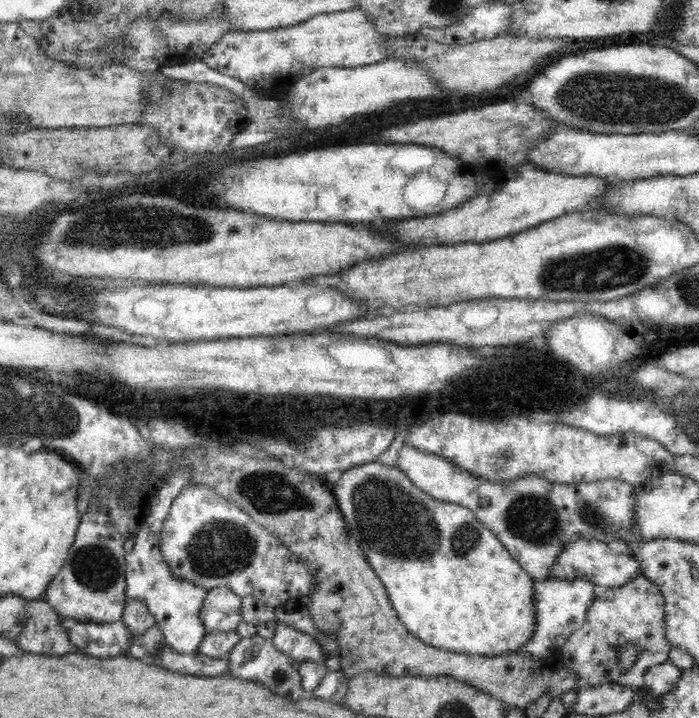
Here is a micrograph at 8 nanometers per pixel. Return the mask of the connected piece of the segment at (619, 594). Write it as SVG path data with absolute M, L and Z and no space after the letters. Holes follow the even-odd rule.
M645 576L630 579L619 587L595 585L595 599L591 603L586 620L560 650L563 666L578 678L578 689L607 683L628 686L632 690L645 687L646 671L668 661L672 649L663 632L666 602L658 585ZM630 643L636 644L636 664L628 670L620 670L617 654Z

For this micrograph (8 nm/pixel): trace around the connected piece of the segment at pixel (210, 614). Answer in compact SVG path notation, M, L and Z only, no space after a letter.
M228 587L210 589L204 598L200 619L206 627L206 634L217 631L236 630L242 622L242 597Z

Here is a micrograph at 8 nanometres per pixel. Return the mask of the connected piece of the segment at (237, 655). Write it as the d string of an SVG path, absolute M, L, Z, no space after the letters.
M254 635L241 638L240 642L234 646L234 650L226 657L228 659L228 670L232 676L242 678L242 680L252 680L260 682L266 688L274 690L280 696L290 696L294 700L302 698L301 674L299 671L300 663L287 654L274 647L272 639L263 638L260 635Z

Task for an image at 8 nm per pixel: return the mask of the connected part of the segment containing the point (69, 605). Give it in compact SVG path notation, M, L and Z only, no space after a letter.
M98 497L92 501L86 512L81 516L80 526L76 532L74 545L71 547L68 558L60 573L47 586L46 600L58 611L62 618L74 619L83 623L113 623L121 620L126 608L126 564L124 544L127 539L112 524L112 517L108 515L108 507L102 505Z

